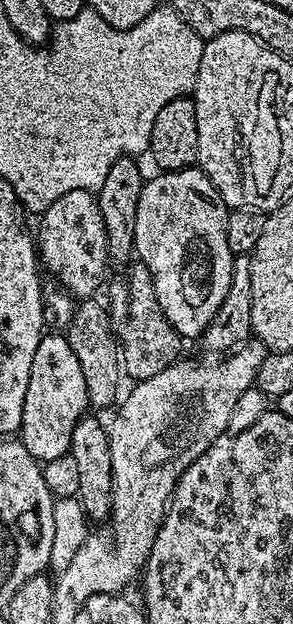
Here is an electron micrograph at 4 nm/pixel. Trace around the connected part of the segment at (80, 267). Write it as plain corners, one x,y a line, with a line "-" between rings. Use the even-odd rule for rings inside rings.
70,190
70,194
62,194
62,198
58,198
58,202
54,202
49,206
44,213
39,217
40,220
40,236
38,232
38,260
42,265
43,271
49,272
51,279
55,281
59,287
62,287
69,292
74,298
92,298
97,295
96,291
101,291
102,285
105,283
106,275
104,276
104,271
110,268
110,261
108,258
108,251
106,250
106,226
102,222
102,210
98,206
96,201
96,196
93,193
87,192
86,190

